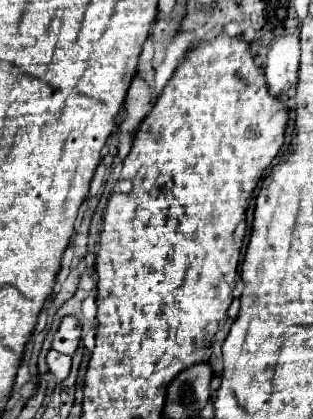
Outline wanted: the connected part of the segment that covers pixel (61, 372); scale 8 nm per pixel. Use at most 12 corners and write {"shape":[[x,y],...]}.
{"shape":[[51,349],[49,371],[57,381],[69,375],[71,357]]}

